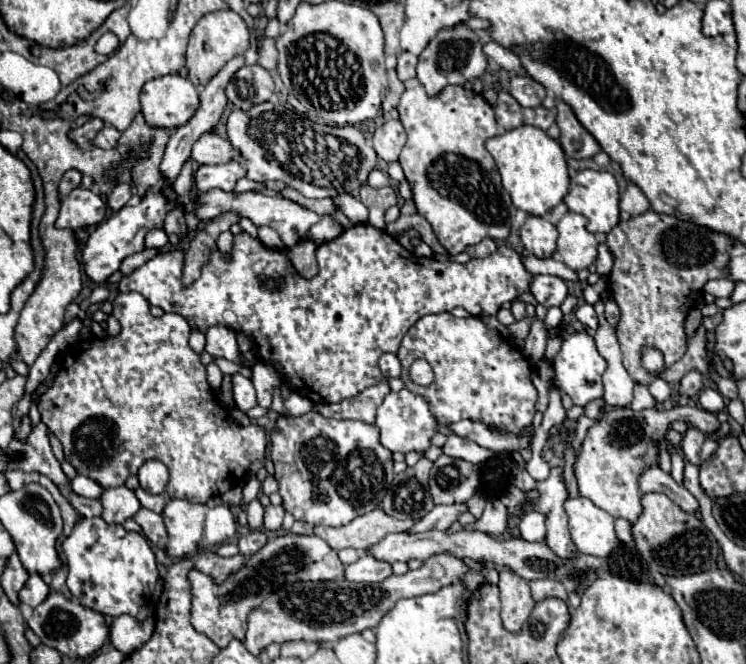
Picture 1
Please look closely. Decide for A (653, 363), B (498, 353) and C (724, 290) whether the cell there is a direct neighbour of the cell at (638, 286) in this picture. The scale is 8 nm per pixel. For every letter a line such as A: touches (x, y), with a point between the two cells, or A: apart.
A: touches (643, 365)
B: apart
C: touches (711, 279)

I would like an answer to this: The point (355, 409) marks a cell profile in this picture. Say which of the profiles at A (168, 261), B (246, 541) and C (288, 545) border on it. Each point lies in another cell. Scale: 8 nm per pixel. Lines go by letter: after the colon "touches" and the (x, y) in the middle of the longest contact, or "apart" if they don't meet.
A: touches (349, 397)
B: apart
C: apart

